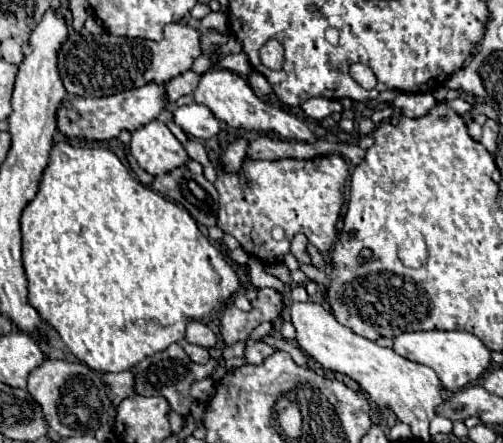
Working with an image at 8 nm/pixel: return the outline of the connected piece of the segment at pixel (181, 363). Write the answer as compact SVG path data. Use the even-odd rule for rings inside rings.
M171 344L167 350L151 356L151 358L145 358L143 362L139 362L135 368L133 368L133 374L135 374L135 390L137 394L141 396L165 396L171 404L171 410L179 412L181 416L189 416L189 408L191 408L191 394L189 394L189 388L193 382L197 380L203 380L207 376L211 376L211 366L203 366L203 364L195 364L187 354L185 350L179 346L179 344Z

